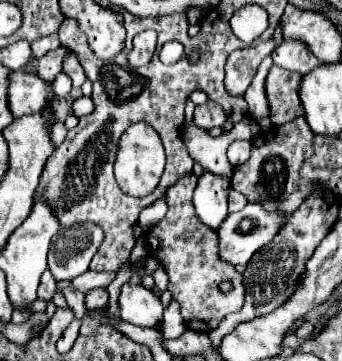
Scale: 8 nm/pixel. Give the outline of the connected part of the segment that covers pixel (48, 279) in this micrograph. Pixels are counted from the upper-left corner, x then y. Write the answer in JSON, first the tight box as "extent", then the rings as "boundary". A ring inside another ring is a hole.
{"extent":[38,272,62,302],"boundary":[[[44,272],[42,274],[42,282],[40,282],[40,288],[38,288],[38,300],[44,300],[44,302],[50,302],[58,292],[62,292],[62,288],[58,288],[58,282],[52,274]]]}

